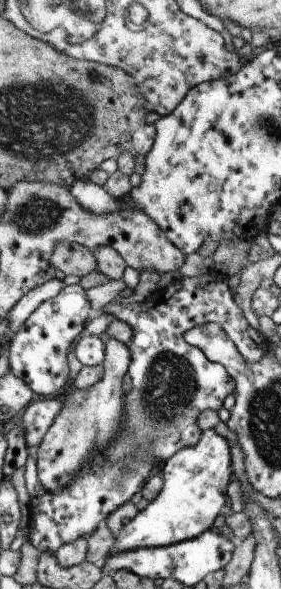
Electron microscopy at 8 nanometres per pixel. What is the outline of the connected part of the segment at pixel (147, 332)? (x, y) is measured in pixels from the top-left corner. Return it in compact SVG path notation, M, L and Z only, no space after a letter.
M208 271L202 275L193 277L181 277L174 280L169 288L156 289L144 301L121 305L114 303L114 299L107 303L102 312L108 312L123 321L131 329L131 338L126 344L129 349L130 363L127 373L130 376L130 390L123 397L123 422L117 436L111 444L95 457L94 464L90 468L84 468L78 476L72 476L66 488L58 493L51 494L41 487L37 478L36 458L37 446L41 437L51 426L55 415L62 409L59 398L42 400L26 406L22 417L16 424L25 429L25 444L27 458L24 467L25 487L28 493L27 509L29 518L27 537L30 545L39 553L50 552L53 554L61 545L72 543L78 538L86 538L88 533L108 517L117 507L132 499L136 491L140 491L142 485L153 475L158 473L163 463L174 455L179 449L196 445L201 429L197 424L197 417L204 410L218 410L222 407L222 401L227 395L235 391L235 383L232 376L222 364L211 362L198 348L191 348L184 340L183 333L194 326L207 323L218 324L227 336L233 341L239 354L246 360L258 363L265 354L265 343L252 332L242 310L232 299L231 289L227 280Z

